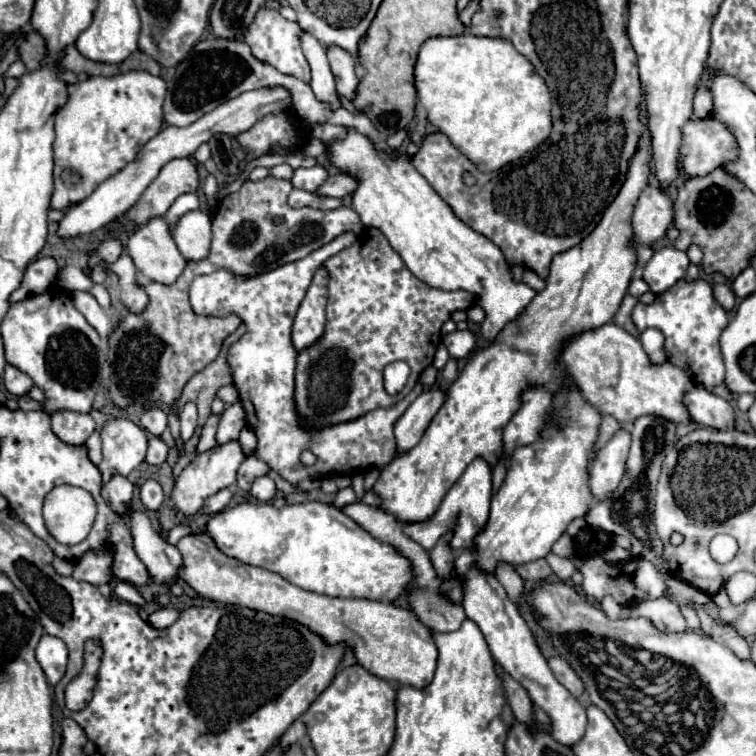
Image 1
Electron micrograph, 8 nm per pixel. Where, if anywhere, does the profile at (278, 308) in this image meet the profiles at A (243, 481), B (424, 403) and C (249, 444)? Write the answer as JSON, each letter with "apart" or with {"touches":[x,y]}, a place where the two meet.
{"A":{"touches":[262,460]},"B":{"touches":[400,416]},"C":{"touches":[255,436]}}

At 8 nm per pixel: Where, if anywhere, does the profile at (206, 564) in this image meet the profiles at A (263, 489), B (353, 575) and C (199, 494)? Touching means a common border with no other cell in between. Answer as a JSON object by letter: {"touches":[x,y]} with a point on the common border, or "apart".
{"A":"apart","B":{"touches":[287,580]},"C":"apart"}

